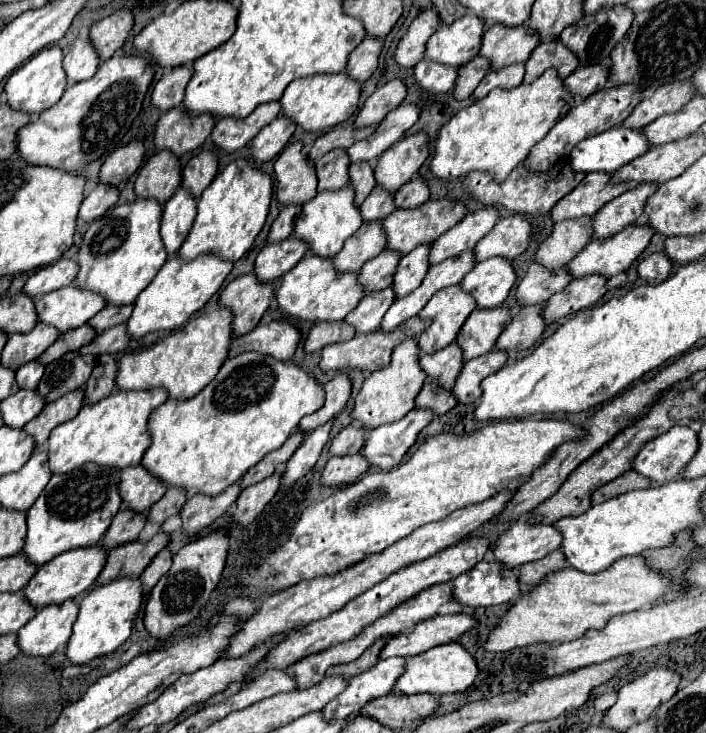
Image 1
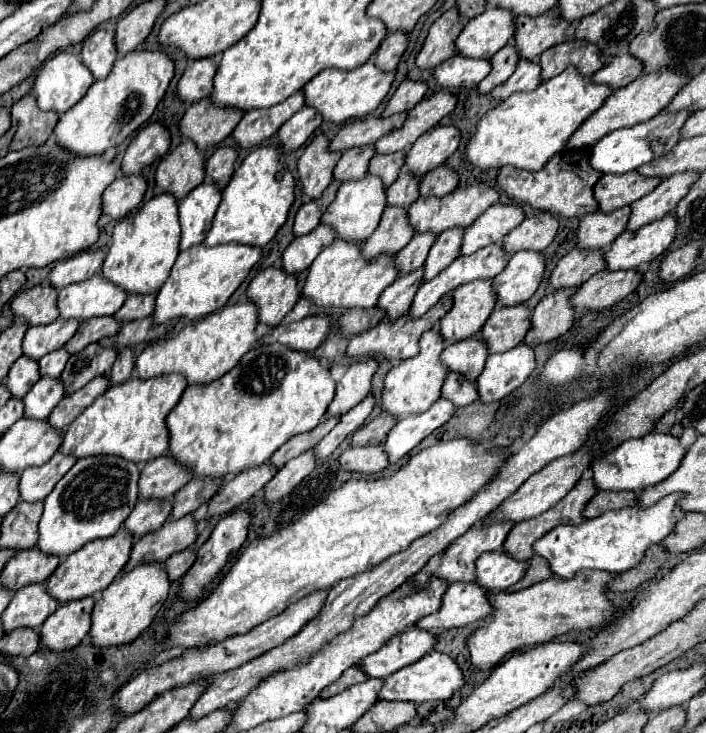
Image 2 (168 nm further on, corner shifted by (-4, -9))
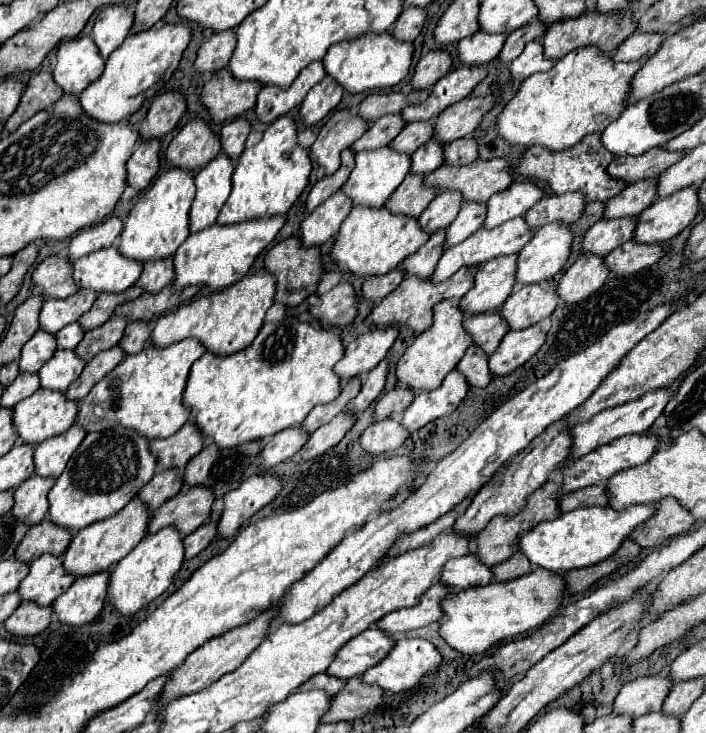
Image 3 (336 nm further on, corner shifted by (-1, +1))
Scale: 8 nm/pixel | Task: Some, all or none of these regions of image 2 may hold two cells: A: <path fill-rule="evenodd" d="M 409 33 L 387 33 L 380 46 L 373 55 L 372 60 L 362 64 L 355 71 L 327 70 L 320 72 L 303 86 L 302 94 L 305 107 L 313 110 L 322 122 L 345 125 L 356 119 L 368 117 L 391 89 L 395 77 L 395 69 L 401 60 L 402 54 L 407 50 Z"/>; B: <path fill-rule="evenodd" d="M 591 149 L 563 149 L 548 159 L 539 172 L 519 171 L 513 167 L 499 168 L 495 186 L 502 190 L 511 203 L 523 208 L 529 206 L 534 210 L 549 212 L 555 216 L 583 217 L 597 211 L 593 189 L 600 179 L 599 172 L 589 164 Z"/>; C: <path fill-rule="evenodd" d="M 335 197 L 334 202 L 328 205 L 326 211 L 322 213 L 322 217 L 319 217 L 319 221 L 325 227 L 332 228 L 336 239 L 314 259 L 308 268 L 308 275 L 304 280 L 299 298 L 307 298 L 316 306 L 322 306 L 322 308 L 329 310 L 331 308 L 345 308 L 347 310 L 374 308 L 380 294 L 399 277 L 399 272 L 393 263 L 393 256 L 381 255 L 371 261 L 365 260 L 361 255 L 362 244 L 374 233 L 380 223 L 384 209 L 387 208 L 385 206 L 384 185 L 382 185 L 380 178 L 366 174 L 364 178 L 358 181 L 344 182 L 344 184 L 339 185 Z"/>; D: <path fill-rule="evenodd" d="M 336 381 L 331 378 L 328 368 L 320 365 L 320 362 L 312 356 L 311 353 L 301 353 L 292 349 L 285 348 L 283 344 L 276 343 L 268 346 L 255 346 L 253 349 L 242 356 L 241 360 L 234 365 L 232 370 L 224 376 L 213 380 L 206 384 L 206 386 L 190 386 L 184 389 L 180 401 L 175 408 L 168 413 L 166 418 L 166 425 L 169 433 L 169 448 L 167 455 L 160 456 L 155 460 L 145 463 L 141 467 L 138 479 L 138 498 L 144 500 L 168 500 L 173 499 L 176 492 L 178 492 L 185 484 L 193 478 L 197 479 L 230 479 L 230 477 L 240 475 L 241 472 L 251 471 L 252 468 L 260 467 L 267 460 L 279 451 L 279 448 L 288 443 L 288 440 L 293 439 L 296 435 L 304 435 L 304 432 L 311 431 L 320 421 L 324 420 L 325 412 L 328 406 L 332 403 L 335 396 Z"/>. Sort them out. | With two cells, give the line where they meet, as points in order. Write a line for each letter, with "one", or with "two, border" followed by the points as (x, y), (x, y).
A: two, border (372, 60), (382, 71), (394, 71)
B: one
C: two, border (336, 239), (349, 242), (361, 244)
D: two, border (166, 456), (180, 466), (194, 477)

